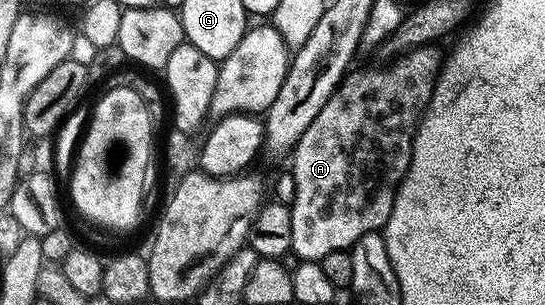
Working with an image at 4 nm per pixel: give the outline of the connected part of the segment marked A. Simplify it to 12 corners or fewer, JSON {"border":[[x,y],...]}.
{"border":[[442,69],[348,72],[291,151],[291,253],[383,231]]}

